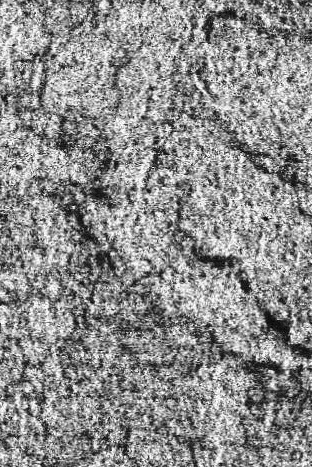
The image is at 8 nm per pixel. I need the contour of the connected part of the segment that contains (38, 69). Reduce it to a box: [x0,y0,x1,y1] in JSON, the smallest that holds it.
[21,54,45,91]

